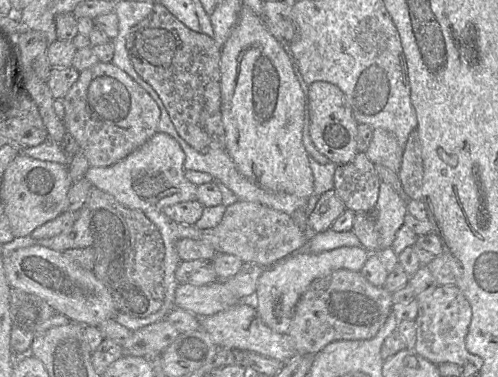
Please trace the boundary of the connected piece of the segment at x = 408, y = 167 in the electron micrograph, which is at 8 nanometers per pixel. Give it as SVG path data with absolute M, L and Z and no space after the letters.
M417 129L413 130L408 136L403 149L402 162L398 174L403 190L408 196L408 200L421 200L423 160Z

